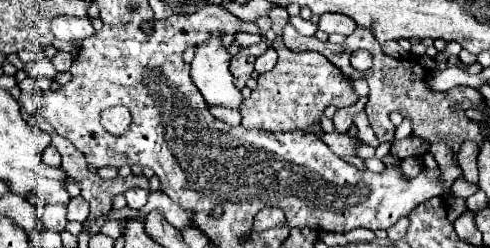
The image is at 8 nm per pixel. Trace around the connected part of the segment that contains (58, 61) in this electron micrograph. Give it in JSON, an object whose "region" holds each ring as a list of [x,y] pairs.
{"region":[[[56,52],[56,56],[52,58],[52,64],[56,68],[56,72],[68,72],[72,66],[72,54],[68,52]]]}

